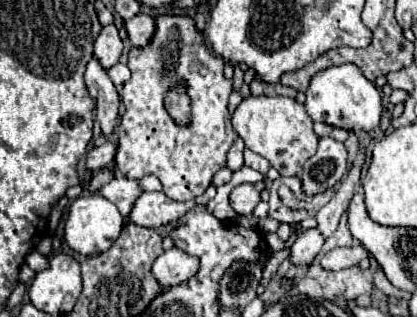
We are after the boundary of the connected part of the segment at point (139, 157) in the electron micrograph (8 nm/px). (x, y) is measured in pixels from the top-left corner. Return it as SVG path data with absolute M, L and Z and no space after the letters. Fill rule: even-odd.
M159 16L155 22L157 22L157 30L155 30L153 42L149 42L149 46L145 48L131 48L129 52L131 80L123 86L123 94L121 94L121 102L125 104L125 114L119 124L119 148L117 148L115 164L127 178L143 178L147 174L157 176L163 184L163 192L169 198L187 202L187 200L195 200L207 190L213 174L225 166L225 154L237 138L237 132L233 130L233 124L231 124L231 116L227 112L227 100L233 88L231 88L231 80L223 76L223 66L225 66L223 58L205 46L203 34L195 28L195 22L191 18ZM177 78L187 80L191 108L193 108L191 112L193 122L191 126L185 126L185 128L177 126L173 118L169 118L167 110L163 108L165 90L169 90L169 86L177 82Z

